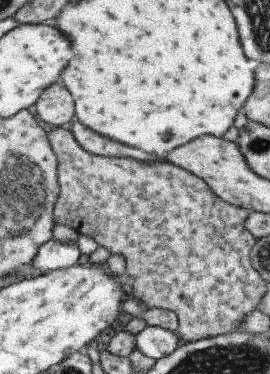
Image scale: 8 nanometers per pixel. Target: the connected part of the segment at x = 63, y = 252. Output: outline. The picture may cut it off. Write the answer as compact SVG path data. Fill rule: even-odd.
M51 238L36 249L29 264L46 274L74 266L79 255L76 245L62 245Z

